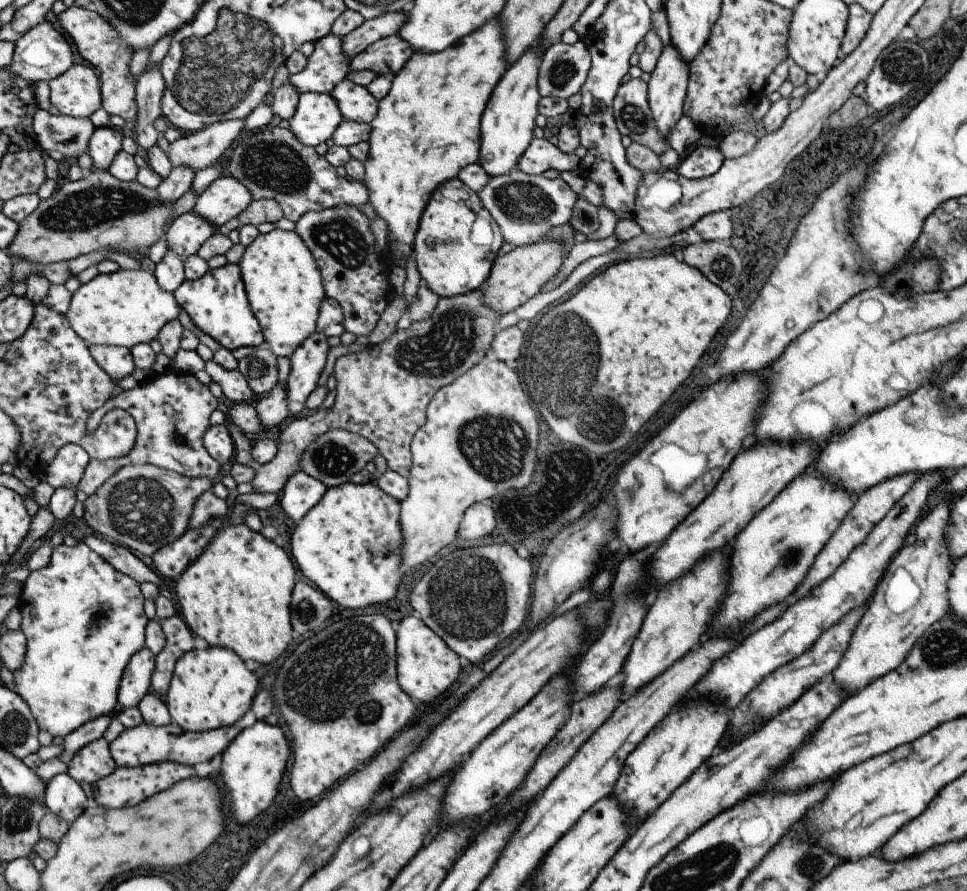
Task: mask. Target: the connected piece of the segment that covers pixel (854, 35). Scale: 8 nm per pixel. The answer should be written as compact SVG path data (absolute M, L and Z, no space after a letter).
M852 3L848 6L847 22L838 50L838 60L847 56L863 40L871 19L872 14L869 14L860 4Z

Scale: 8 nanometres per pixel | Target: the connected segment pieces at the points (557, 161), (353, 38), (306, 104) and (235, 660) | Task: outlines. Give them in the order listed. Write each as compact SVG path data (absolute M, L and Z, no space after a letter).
M533 136L529 146L518 158L515 168L526 175L540 175L541 172L555 168L563 171L578 170L579 159L573 153L562 153L546 139Z
M407 10L380 14L365 19L360 26L341 37L341 50L350 59L378 40L397 34L406 19Z
M301 93L288 129L301 144L313 147L330 138L343 120L330 93Z
M208 646L203 650L185 652L175 661L168 691L164 694L164 703L171 720L183 730L207 732L234 725L249 710L257 689L257 676L247 670L243 661L232 650Z

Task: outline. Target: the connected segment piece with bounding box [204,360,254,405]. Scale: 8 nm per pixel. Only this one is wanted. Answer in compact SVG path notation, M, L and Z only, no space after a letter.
M211 360L204 363L204 370L209 375L211 381L219 384L224 405L244 403L253 398L252 390L237 369L234 371L225 370Z

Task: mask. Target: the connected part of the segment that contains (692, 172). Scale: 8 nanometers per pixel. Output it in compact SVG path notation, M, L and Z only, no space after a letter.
M697 146L680 160L676 171L686 179L705 178L717 172L723 159L718 148Z

